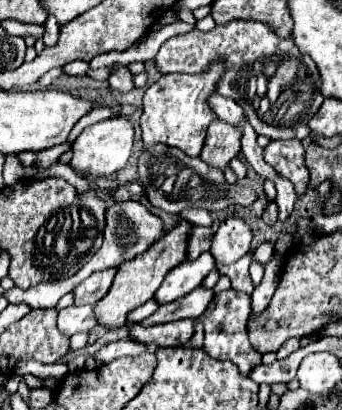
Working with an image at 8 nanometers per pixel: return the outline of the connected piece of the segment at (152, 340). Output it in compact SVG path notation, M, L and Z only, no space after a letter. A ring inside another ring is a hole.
M176 320L168 324L150 326L150 328L134 324L130 326L128 334L142 344L158 344L162 348L184 346L194 334L194 320Z

